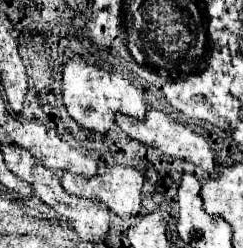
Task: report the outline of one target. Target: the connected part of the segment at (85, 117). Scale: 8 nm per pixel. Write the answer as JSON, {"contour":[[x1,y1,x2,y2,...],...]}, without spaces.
{"contour":[[74,55,64,71,62,71,62,95,64,95,64,105,70,113,70,117,96,133,106,133,110,131,110,127,114,125,114,113,126,113,132,115,136,119,144,119,144,113,148,109,146,101,144,101,144,91,140,87,134,85,134,81,112,73,112,71,104,71,98,65,90,65,86,63,80,55]]}

